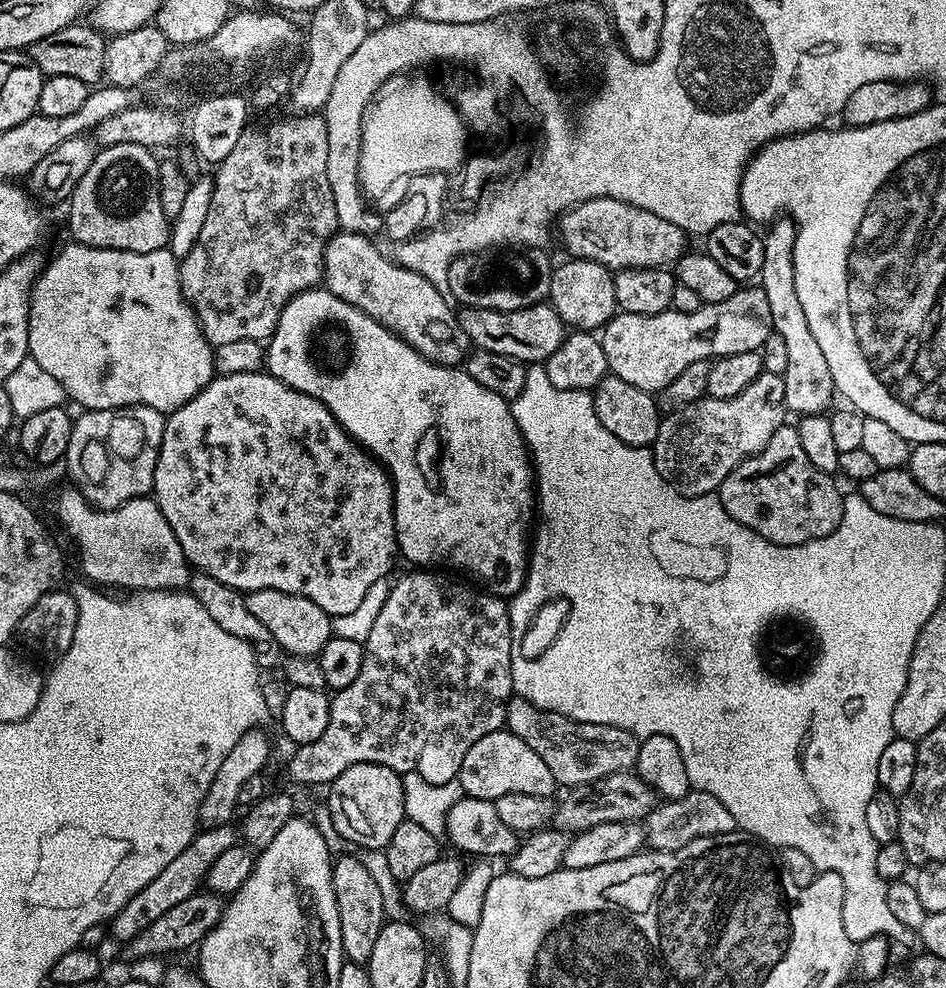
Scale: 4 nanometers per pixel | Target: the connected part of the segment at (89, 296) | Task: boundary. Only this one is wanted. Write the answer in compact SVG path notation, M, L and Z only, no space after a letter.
M68 242L68 245L53 260L49 259L45 263L43 272L32 287L32 302L28 319L28 355L31 360L38 362L38 366L44 367L52 377L58 378L58 382L62 382L65 393L71 399L73 396L81 404L79 407L89 412L111 408L132 408L136 404L145 404L159 412L171 414L186 402L190 402L190 398L194 398L214 379L212 350L213 345L209 344L208 339L204 337L195 310L184 297L184 291L180 285L178 259L169 247L149 252L123 252L113 248L95 248Z

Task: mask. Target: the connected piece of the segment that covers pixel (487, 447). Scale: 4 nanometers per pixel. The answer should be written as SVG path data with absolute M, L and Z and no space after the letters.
M323 286L307 288L292 298L292 301L280 311L270 339L266 344L266 371L269 376L286 382L299 392L310 394L334 414L336 421L350 434L353 440L364 448L375 460L384 465L388 476L392 479L394 489L394 526L396 527L396 547L399 555L409 560L412 566L436 566L432 564L449 564L452 568L461 568L472 576L484 580L483 587L487 591L501 597L510 598L524 584L528 577L528 557L530 555L530 529L534 524L534 509L538 501L534 495L534 469L530 463L528 447L524 445L522 434L514 422L514 414L509 401L502 399L494 390L486 390L479 382L474 382L463 367L435 364L428 360L414 346L396 336L389 328L383 328L370 314L358 310L358 306L350 306L350 302L342 302L334 293Z

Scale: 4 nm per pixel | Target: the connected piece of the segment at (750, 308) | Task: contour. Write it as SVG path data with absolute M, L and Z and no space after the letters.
M740 286L737 287L734 294L730 294L730 298L726 298L726 302L714 302L713 304L701 304L698 310L693 312L677 312L669 310L662 314L630 314L629 312L617 311L616 315L604 325L599 333L600 345L606 354L606 362L608 363L608 371L613 376L622 378L622 382L630 382L630 386L638 386L638 390L658 394L666 386L670 386L670 382L674 382L674 378L678 378L678 374L682 374L682 370L686 370L686 366L691 366L694 362L709 362L718 356L729 356L730 354L746 354L747 352L760 352L766 338L772 330L772 319L770 318L770 306L766 299L766 294L758 286Z

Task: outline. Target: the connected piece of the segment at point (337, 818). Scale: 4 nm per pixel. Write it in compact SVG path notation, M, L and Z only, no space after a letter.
M385 764L350 766L338 774L327 792L326 805L338 834L349 845L357 844L360 850L387 849L390 838L394 838L394 830L398 830L406 818L401 773L390 770Z

